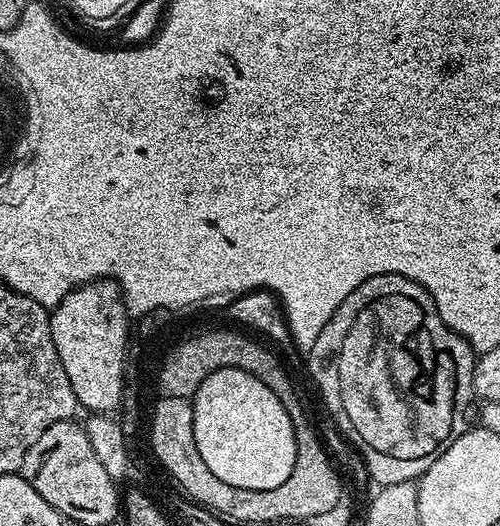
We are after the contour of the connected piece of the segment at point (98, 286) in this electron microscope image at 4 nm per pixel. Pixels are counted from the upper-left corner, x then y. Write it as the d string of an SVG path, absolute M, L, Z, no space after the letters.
M112 279L90 281L72 289L49 314L59 363L63 363L67 379L71 379L78 406L90 409L90 414L109 415L121 408L127 376L125 344L129 341L129 320L125 298Z

